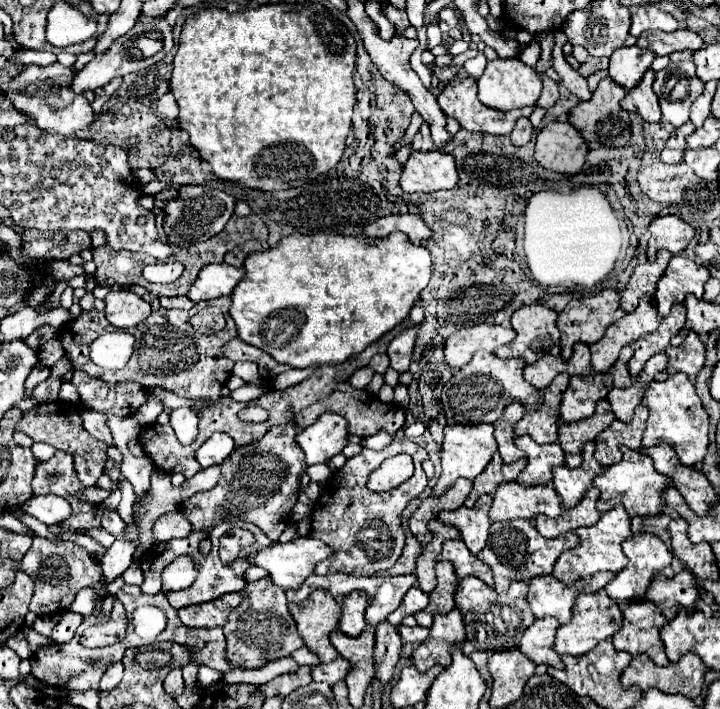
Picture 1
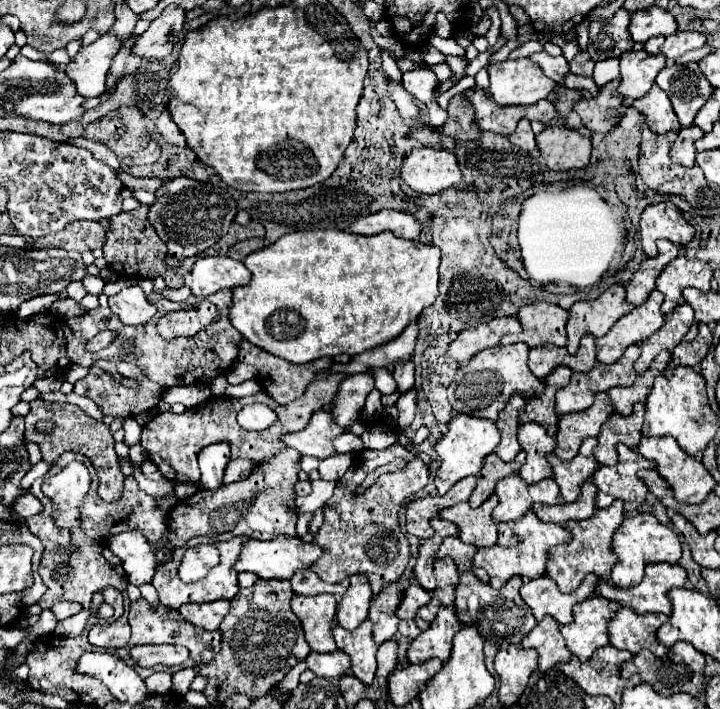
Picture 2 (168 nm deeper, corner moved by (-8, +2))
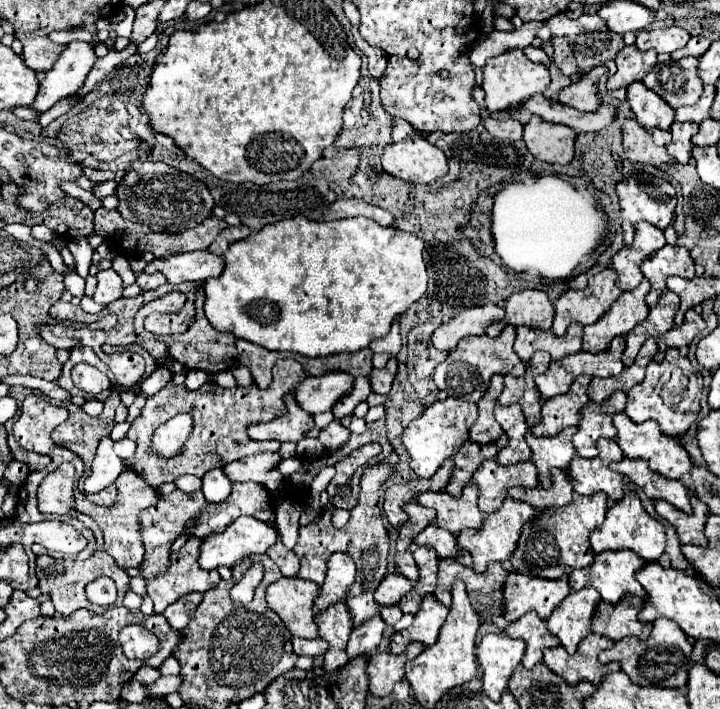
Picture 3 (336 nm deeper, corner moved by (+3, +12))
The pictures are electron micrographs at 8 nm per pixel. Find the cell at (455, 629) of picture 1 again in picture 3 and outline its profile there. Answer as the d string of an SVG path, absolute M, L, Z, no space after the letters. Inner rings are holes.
M433 594L425 596L421 610L415 614L413 626L393 634L389 644L391 652L401 654L409 646L409 642L415 642L415 640L425 646L431 646L439 636L439 628L445 622L445 616L447 616L447 608Z

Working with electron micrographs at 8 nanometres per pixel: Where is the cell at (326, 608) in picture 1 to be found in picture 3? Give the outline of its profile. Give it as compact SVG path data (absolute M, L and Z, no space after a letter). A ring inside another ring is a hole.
M279 578L269 584L265 598L269 608L273 608L289 632L299 638L317 638L317 624L313 602L319 594L319 586L303 578Z

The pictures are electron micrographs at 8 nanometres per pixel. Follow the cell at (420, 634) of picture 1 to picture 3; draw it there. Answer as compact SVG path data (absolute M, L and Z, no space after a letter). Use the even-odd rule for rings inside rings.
M385 606L385 608L381 608L381 612L379 612L381 616L383 616L383 620L387 620L387 624L397 624L399 620L401 620L401 616L403 616L403 612L399 610L399 606Z

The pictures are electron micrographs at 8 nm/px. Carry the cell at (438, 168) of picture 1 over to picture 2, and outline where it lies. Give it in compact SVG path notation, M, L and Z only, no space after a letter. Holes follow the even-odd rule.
M414 148L402 164L400 178L416 192L438 194L460 182L462 172L450 150Z

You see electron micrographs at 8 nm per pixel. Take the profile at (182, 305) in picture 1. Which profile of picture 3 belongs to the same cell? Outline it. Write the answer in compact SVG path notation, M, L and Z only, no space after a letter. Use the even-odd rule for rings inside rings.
M141 272L141 274L137 274L137 284L143 290L155 290L155 288L167 284L167 280L165 280L165 276L161 276L161 272L153 272L153 274Z

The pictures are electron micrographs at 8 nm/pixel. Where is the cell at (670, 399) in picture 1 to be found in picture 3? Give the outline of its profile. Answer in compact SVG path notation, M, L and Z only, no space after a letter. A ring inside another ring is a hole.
M669 350L669 354L667 354L667 358L665 358L663 364L651 362L651 364L647 366L647 376L645 376L645 380L643 380L641 384L633 386L633 388L627 392L627 406L625 406L625 414L627 414L633 422L641 424L641 422L645 422L645 420L655 420L655 422L661 426L663 434L667 434L667 436L671 436L671 438L681 438L681 436L689 430L689 426L697 420L697 410L677 410L673 404L663 402L663 396L661 396L663 382L665 382L663 374L669 372L671 366L675 366L675 360L677 360L677 358L679 358L679 356L677 356L677 350Z

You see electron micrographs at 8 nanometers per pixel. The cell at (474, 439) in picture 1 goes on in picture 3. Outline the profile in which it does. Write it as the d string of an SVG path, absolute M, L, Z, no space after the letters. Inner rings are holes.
M445 398L429 406L421 418L413 420L403 434L403 444L411 456L411 468L419 478L431 478L437 468L447 460L453 458L459 448L469 440L469 428L477 420L477 404L469 404L457 398Z

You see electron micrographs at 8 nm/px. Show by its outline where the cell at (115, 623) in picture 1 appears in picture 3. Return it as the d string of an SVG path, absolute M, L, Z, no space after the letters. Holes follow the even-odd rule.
M95 524L95 536L97 536L97 548L95 548L95 552L93 552L93 556L89 560L79 562L79 560L57 560L57 558L49 558L49 556L37 556L39 590L41 590L41 594L45 594L45 596L51 598L51 602L55 604L55 610L59 614L63 614L63 616L69 616L69 614L73 614L79 608L89 608L89 602L85 600L85 586L91 580L95 580L97 576L109 576L109 578L113 578L115 584L117 584L117 594L119 596L117 596L117 601L114 605L107 607L91 606L89 610L93 614L105 614L109 608L122 606L123 596L129 590L129 576L127 576L127 572L123 568L119 568L115 564L115 560L109 554L105 554L105 550L101 548L101 538L99 538L99 532L97 532L97 524Z

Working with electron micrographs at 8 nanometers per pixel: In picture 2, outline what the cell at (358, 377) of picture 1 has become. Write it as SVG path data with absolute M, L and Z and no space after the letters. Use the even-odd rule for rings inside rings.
M368 372L346 376L344 382L340 382L340 390L336 392L336 398L332 400L330 414L336 418L336 424L342 428L348 428L356 420L356 410L364 406L366 396L374 390L374 378Z

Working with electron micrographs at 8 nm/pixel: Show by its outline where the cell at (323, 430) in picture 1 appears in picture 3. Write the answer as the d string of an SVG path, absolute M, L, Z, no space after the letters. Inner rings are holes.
M293 394L285 396L287 414L265 424L251 424L249 436L253 440L279 440L279 442L299 442L315 426L313 416L307 414L295 400Z

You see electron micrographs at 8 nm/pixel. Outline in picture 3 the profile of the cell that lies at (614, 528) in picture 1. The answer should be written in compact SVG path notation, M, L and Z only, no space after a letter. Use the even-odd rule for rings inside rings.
M597 492L593 496L575 496L573 502L563 508L537 510L535 520L525 524L525 528L521 530L521 540L517 544L517 552L513 554L511 564L521 574L541 576L549 580L557 580L575 568L589 568L595 558L589 534L605 520L605 512L605 492Z

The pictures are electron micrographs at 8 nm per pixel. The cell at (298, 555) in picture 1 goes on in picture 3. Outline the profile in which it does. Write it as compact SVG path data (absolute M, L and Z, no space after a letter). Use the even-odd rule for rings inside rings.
M249 516L237 518L225 532L213 534L201 544L201 568L235 566L253 554L265 554L277 542L277 530Z

